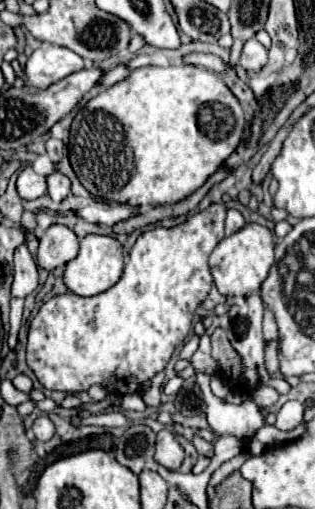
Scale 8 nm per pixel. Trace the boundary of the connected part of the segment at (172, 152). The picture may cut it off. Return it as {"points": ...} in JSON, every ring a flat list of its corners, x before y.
{"points":[[179,65,179,67,141,67,135,69,127,79,115,83,113,87,101,91,99,95,95,95,73,119,71,125,71,137,69,137,69,161,73,171,77,173,79,181,83,183,83,187,97,199,103,201,117,201,117,203,127,203,133,207,141,207,141,205,167,205,167,203,177,203,179,199,185,199,187,195,191,195,195,189,199,189,207,177,211,177,219,165,235,151,235,147,239,145,241,133,245,129,245,117,243,117,243,109,239,105,239,101,235,99,235,95,231,95,229,87,223,83,223,79,203,67,195,67,195,65]]}

